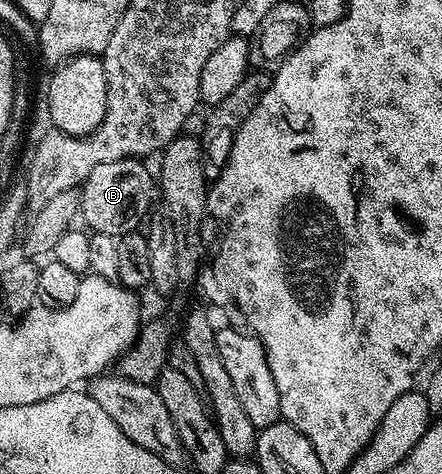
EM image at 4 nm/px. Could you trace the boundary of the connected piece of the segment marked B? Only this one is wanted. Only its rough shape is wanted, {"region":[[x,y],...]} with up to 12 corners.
{"region":[[135,157],[102,163],[79,190],[91,232],[135,233],[154,173]]}

